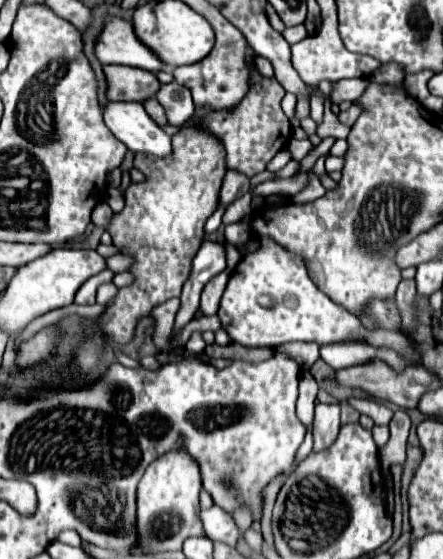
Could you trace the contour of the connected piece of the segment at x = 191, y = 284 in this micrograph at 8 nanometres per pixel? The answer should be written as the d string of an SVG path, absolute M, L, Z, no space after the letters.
M204 242L202 248L198 250L198 254L194 256L194 262L192 262L192 270L190 270L190 276L188 280L184 282L184 288L182 288L182 306L180 306L180 312L176 316L176 332L178 334L196 314L198 310L198 300L200 300L200 292L202 288L206 286L206 282L210 278L214 278L216 274L220 274L222 270L226 268L226 258L224 258L224 246L218 244L218 242Z

